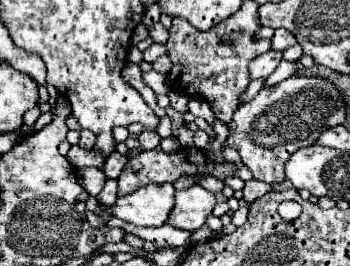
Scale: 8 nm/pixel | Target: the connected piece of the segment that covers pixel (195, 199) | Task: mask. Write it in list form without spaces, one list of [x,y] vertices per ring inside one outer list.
[[[194,183],[188,189],[180,189],[174,195],[176,203],[170,211],[170,219],[166,221],[168,225],[184,231],[196,231],[202,227],[204,219],[212,213],[216,205],[214,193],[206,191],[198,183]]]

